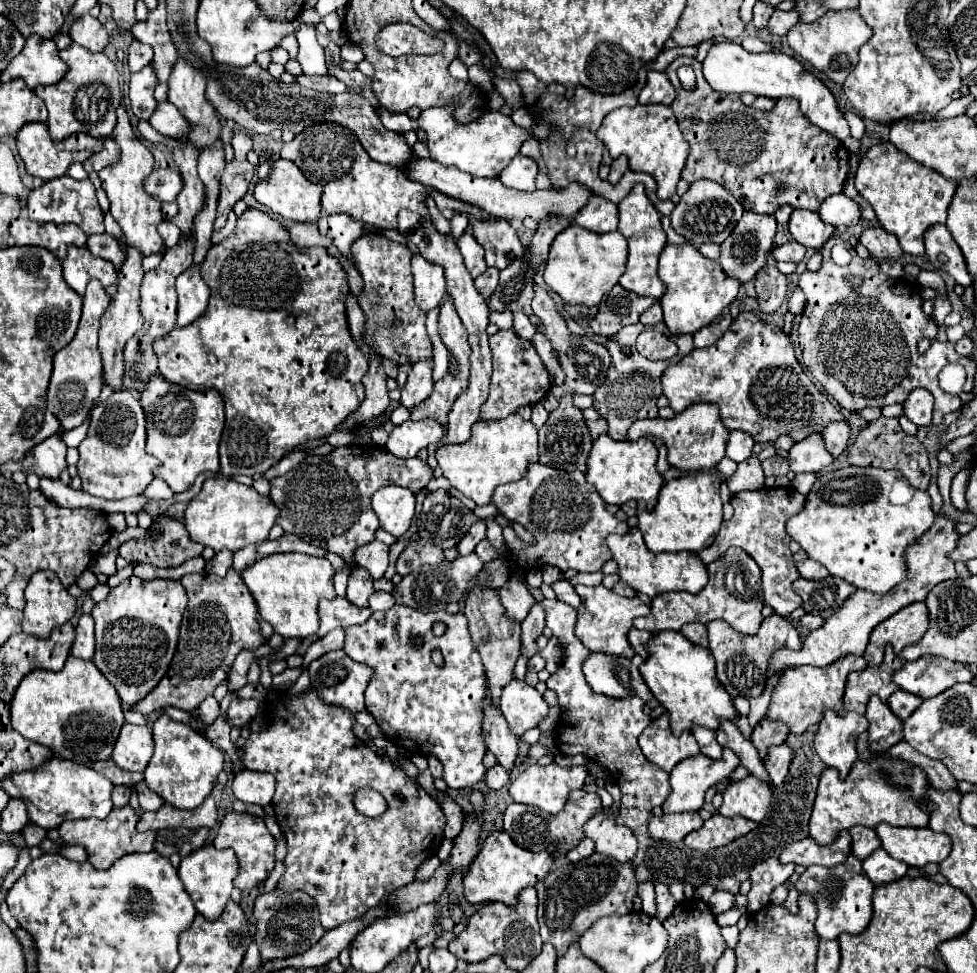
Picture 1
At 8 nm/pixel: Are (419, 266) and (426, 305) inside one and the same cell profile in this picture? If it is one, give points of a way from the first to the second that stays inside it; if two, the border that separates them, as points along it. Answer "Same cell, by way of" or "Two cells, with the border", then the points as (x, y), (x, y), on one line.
Same cell, by way of (425, 286)

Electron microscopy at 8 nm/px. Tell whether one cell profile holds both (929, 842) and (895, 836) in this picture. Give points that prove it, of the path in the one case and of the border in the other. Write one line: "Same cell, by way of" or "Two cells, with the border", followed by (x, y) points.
Same cell, by way of (916, 844)

